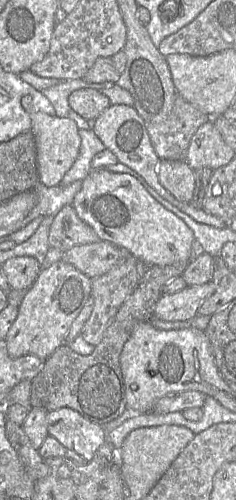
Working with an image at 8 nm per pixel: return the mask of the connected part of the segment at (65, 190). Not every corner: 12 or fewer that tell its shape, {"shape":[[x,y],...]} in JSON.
{"shape":[[82,181],[68,186],[32,190],[37,203],[23,220],[26,226],[39,216],[55,216],[72,205]]}

